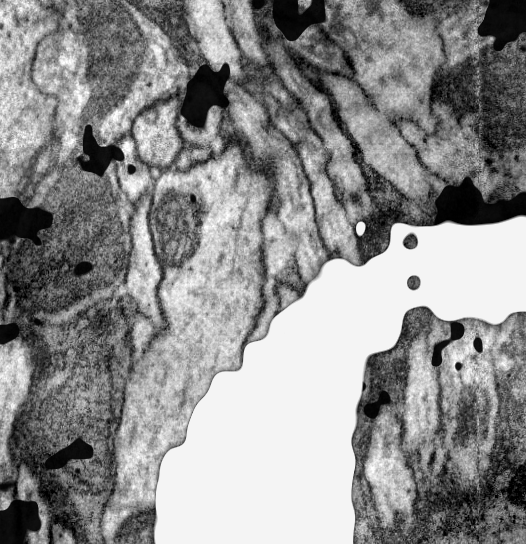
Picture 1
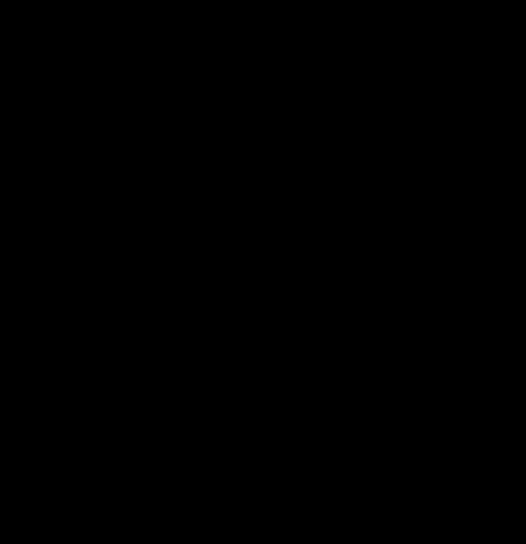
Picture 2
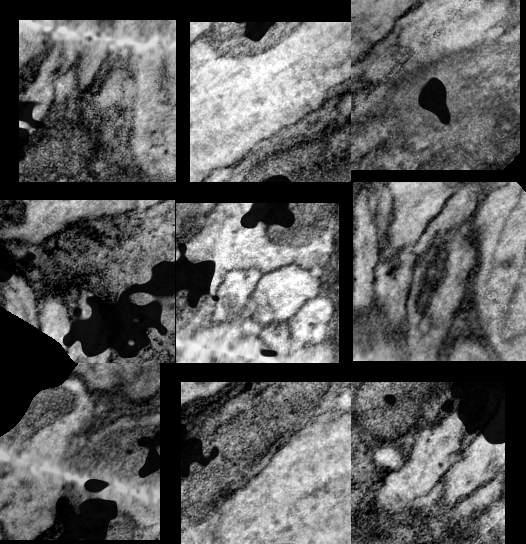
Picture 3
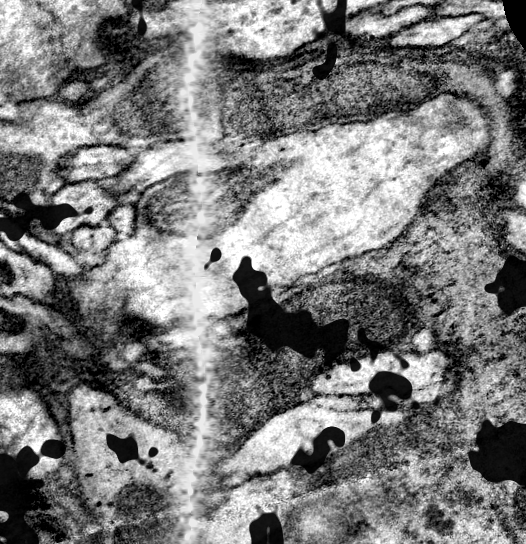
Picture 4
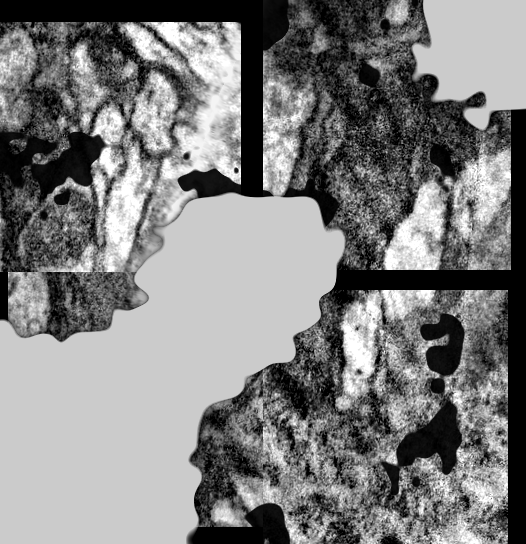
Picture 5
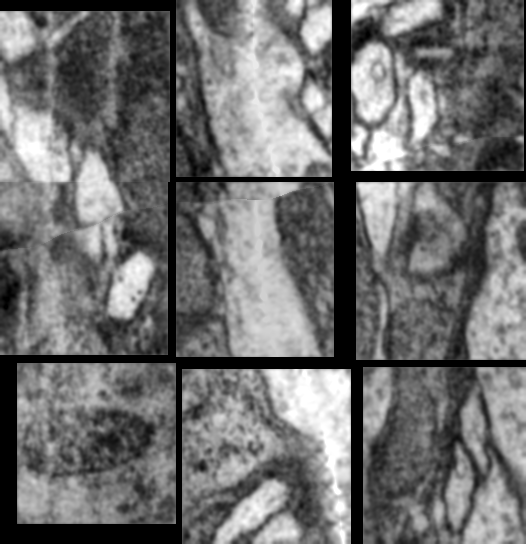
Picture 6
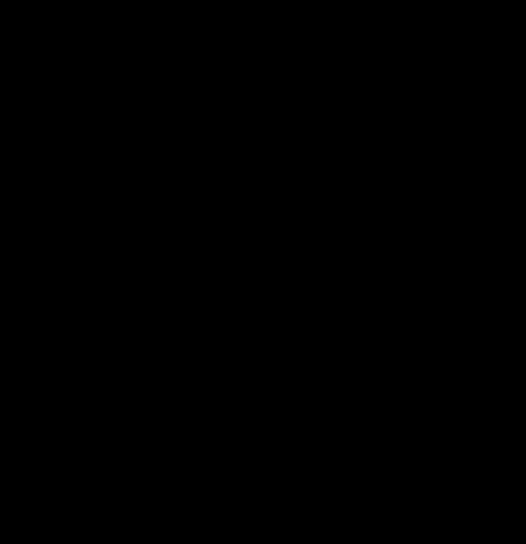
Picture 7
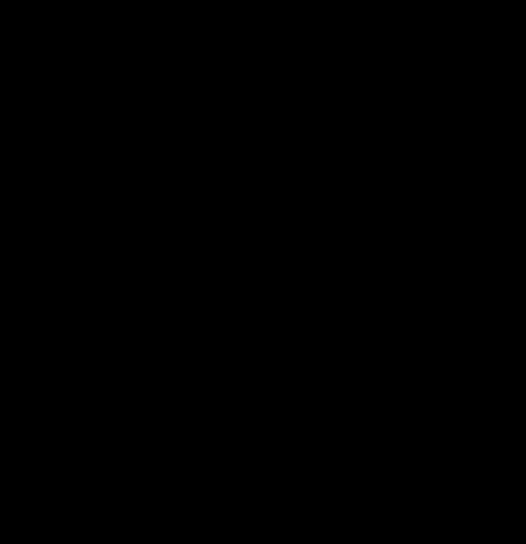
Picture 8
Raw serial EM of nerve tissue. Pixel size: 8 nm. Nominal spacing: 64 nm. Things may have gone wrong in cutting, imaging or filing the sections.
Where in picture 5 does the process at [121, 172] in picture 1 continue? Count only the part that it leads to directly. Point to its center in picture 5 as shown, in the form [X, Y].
[108, 126]

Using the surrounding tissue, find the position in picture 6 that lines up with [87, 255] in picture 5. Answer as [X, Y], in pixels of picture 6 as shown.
[409, 253]

